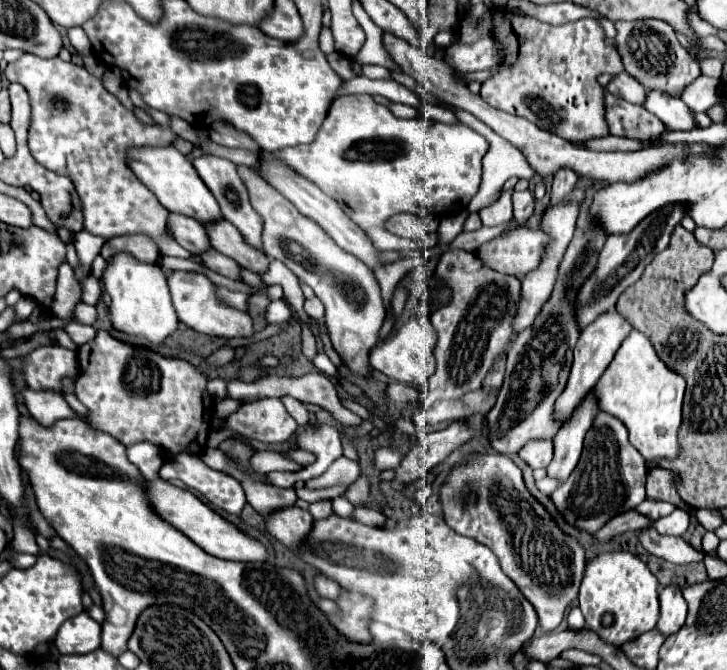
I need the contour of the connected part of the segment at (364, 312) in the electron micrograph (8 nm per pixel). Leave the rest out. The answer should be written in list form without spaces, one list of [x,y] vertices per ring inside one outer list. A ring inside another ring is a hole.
[[[237,166],[241,180],[245,182],[253,208],[265,220],[263,250],[269,258],[281,260],[295,276],[309,284],[315,296],[325,306],[325,324],[329,328],[331,344],[343,362],[357,374],[369,374],[369,350],[377,344],[379,328],[385,320],[385,306],[381,288],[375,274],[353,254],[341,250],[333,238],[317,226],[311,218],[301,214],[287,198],[281,198],[273,186],[269,186],[255,168]]]

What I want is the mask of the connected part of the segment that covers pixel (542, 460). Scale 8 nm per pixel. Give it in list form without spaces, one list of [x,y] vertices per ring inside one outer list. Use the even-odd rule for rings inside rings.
[[[531,440],[521,450],[519,456],[535,470],[535,468],[547,468],[553,458],[553,442],[551,440]]]

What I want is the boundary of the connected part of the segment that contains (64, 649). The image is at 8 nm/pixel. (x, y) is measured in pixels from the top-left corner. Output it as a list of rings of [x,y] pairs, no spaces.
[[[84,610],[65,622],[65,626],[61,626],[55,638],[55,646],[61,654],[87,654],[100,647],[101,632],[101,624],[91,620],[91,616]]]

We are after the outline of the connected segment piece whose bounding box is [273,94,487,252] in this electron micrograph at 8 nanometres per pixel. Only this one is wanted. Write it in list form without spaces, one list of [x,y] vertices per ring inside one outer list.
[[[347,94],[339,96],[331,104],[331,110],[313,142],[277,150],[273,154],[277,154],[277,158],[281,158],[283,162],[289,162],[289,166],[305,174],[305,178],[311,178],[317,186],[323,188],[325,194],[335,198],[341,204],[341,208],[373,238],[373,244],[381,252],[385,252],[385,250],[413,248],[409,240],[403,240],[385,230],[385,222],[393,214],[413,212],[425,218],[429,214],[459,212],[469,204],[469,200],[479,190],[481,172],[483,172],[481,158],[485,154],[485,148],[487,140],[461,122],[449,126],[425,120],[423,116],[413,120],[401,120],[395,118],[387,106],[377,104],[369,94],[355,94],[355,96]]]

